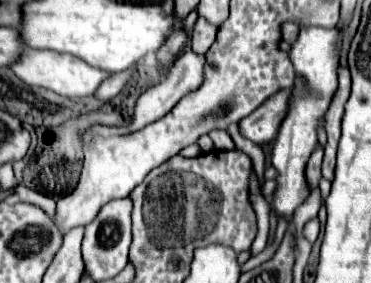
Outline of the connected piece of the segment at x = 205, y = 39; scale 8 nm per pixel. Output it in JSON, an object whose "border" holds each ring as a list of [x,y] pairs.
{"border":[[[198,17],[194,25],[194,35],[192,35],[192,49],[196,53],[206,53],[214,43],[216,33],[218,33],[216,25],[210,25],[210,21],[206,21],[204,17]]]}

